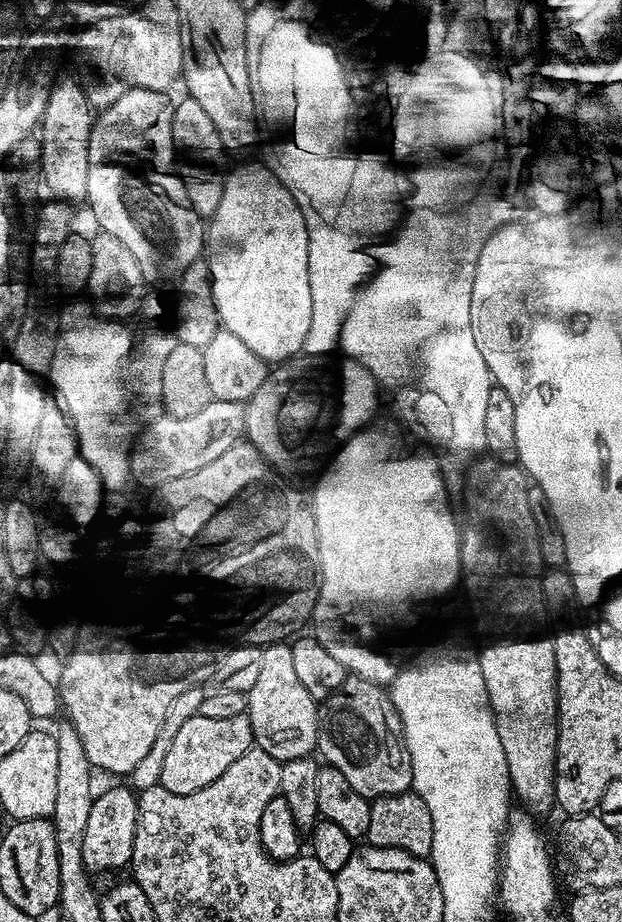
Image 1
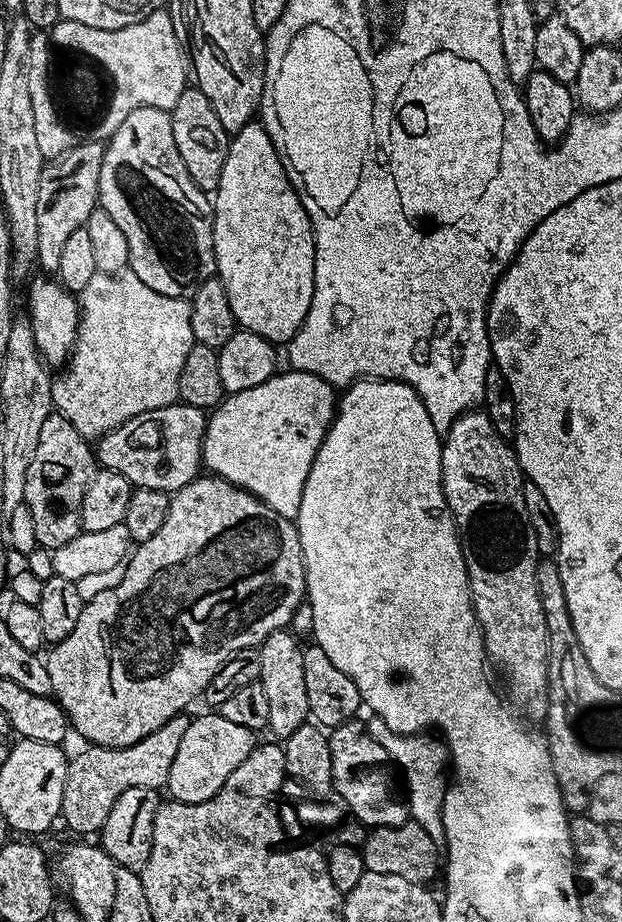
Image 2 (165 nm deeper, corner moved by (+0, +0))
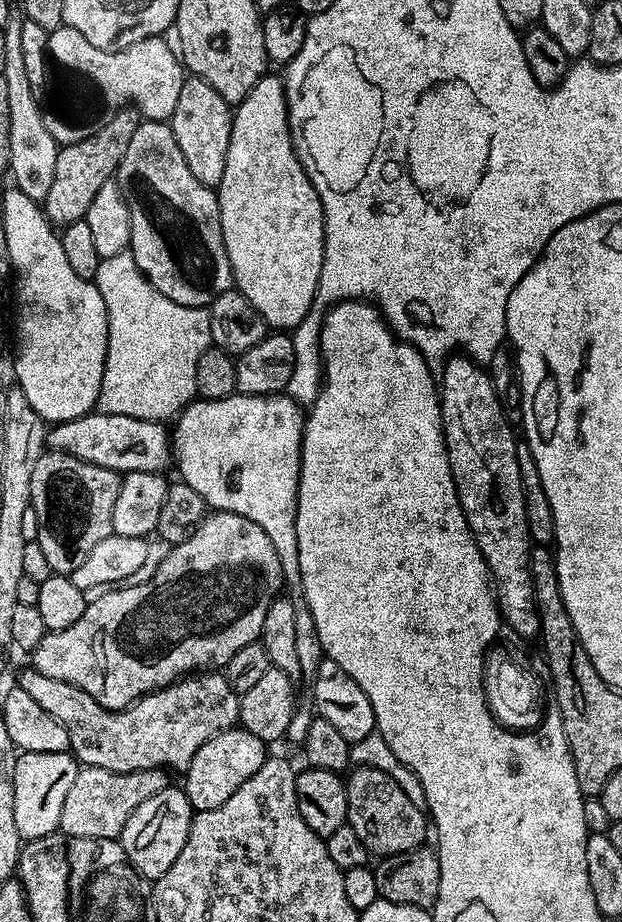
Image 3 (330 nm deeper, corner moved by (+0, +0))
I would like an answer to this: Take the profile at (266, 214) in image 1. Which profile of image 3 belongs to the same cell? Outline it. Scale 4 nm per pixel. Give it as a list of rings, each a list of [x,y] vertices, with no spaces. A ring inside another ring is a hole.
[[[266,74],[258,82],[254,82],[254,90],[242,98],[240,104],[235,105],[232,113],[232,129],[230,130],[230,146],[226,150],[226,170],[222,174],[222,182],[216,192],[216,197],[220,203],[220,217],[222,218],[222,238],[226,246],[226,254],[230,258],[232,267],[232,278],[235,287],[246,297],[262,314],[262,318],[268,323],[269,329],[272,330],[291,330],[298,327],[302,318],[312,308],[312,303],[316,297],[316,287],[318,278],[322,274],[322,258],[324,257],[324,211],[322,202],[318,198],[318,190],[310,182],[306,170],[302,170],[302,162],[298,162],[296,151],[290,138],[290,126],[288,125],[288,103],[284,93],[284,82],[279,75],[272,76]]]

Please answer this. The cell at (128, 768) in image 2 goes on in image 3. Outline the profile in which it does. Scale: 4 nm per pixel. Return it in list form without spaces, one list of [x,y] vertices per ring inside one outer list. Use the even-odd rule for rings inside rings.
[[[81,767],[77,771],[74,783],[66,794],[66,802],[62,802],[62,818],[60,819],[59,831],[65,836],[74,838],[106,838],[115,840],[126,824],[126,818],[130,816],[142,804],[146,798],[154,798],[158,790],[169,787],[169,773],[164,768],[147,768],[137,772],[111,772],[101,768]]]

